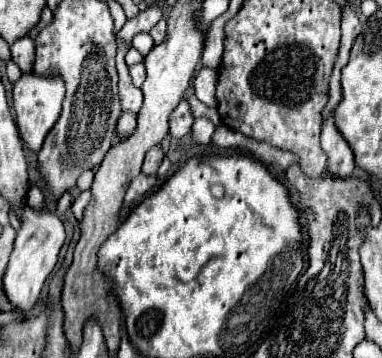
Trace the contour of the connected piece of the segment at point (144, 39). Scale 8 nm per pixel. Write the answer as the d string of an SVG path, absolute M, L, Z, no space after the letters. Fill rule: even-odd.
M148 33L136 35L136 37L132 39L132 47L134 47L134 49L138 49L144 57L146 57L146 55L148 55L148 51L152 49L152 45L154 45L154 41L152 41L152 37L150 37Z

